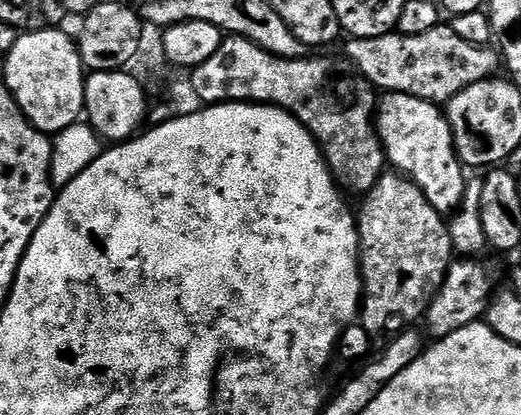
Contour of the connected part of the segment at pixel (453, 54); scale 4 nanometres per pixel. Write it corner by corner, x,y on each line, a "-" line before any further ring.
438,26
426,33
409,36
390,34
379,38
350,39
348,43
344,55
374,89
385,94
411,94
438,106
448,105
449,100
467,86
475,86
475,82
498,75
498,53
484,44
464,41
455,34
452,26

